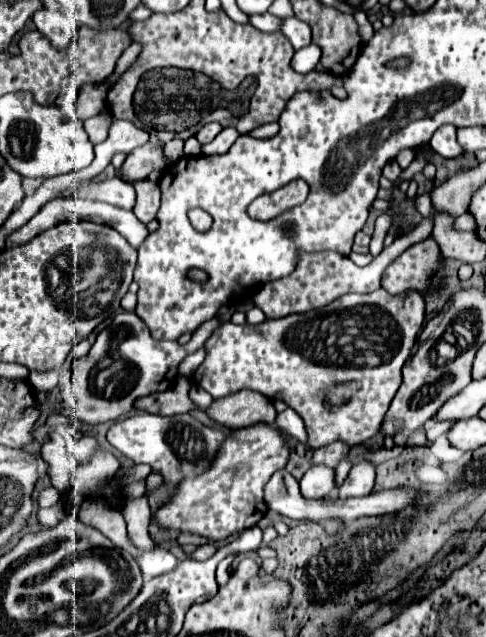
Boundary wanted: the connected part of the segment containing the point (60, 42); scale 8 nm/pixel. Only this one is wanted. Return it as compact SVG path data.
M40 8L34 16L34 26L46 36L50 38L50 42L56 48L68 48L70 40L76 36L76 30L68 26L64 14L60 10L48 10L48 8Z

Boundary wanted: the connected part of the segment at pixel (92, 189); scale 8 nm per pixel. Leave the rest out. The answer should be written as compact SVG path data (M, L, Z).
M112 178L106 182L92 182L92 184L80 184L78 188L78 198L88 198L88 200L100 200L100 202L108 202L112 206L124 208L124 210L132 210L136 204L136 192L134 186Z

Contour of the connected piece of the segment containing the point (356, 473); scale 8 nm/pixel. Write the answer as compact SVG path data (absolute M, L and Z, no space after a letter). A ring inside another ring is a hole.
M358 462L352 466L348 478L340 486L340 498L350 498L350 496L366 496L374 488L374 478L376 478L376 466L372 462Z

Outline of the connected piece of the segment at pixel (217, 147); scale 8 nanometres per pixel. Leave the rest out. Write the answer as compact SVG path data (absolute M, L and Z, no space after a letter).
M224 128L212 142L202 146L202 154L224 154L236 142L238 136L240 134L238 134L236 128Z

